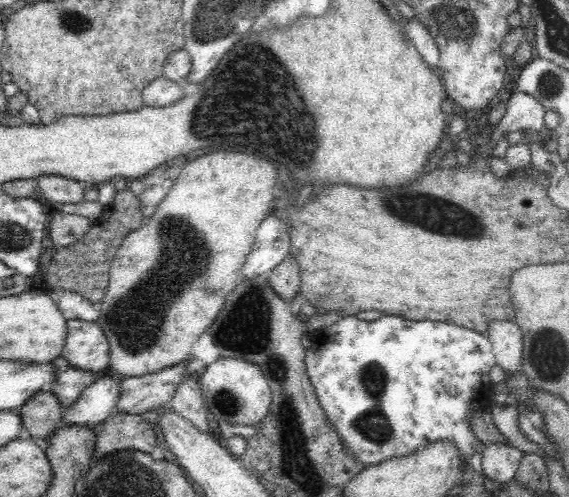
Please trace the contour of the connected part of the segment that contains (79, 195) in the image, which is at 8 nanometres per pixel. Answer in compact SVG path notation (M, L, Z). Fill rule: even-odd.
M43 174L37 179L43 196L55 206L62 204L81 204L85 198L86 184L71 181L70 178L57 174Z

